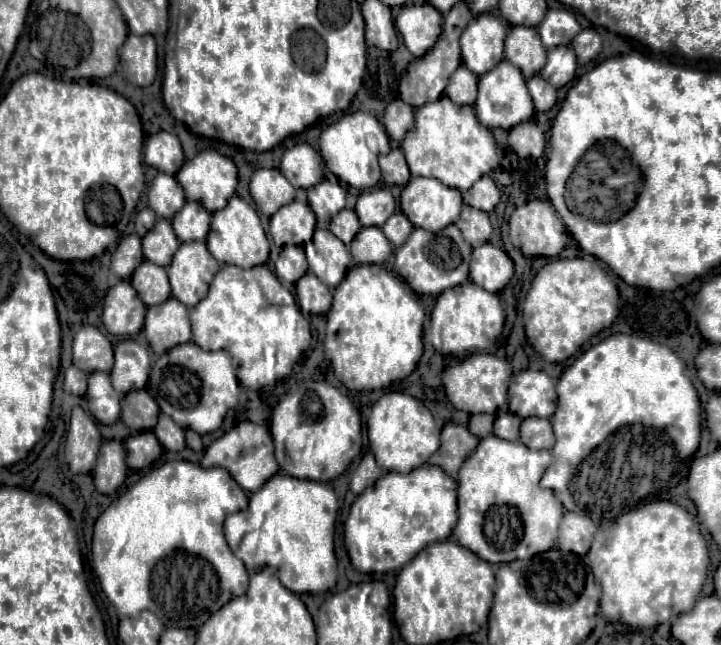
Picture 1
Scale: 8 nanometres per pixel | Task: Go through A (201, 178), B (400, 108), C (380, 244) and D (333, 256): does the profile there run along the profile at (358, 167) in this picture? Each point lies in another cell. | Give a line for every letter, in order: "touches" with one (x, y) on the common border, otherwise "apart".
A: apart
B: touches (385, 130)
C: apart
D: apart

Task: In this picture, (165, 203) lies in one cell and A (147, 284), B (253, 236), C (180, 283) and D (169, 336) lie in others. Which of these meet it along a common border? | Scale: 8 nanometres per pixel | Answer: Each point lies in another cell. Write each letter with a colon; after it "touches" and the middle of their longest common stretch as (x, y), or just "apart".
A: apart
B: apart
C: apart
D: apart

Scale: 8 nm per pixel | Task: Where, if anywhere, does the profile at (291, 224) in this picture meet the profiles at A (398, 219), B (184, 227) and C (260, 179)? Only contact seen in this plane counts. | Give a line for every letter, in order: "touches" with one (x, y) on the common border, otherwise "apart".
A: apart
B: apart
C: touches (282, 206)

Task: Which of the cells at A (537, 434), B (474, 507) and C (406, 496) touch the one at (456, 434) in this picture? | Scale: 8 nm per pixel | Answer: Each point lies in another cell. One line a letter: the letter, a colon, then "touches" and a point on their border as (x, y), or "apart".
A: apart
B: touches (466, 458)
C: touches (443, 470)

